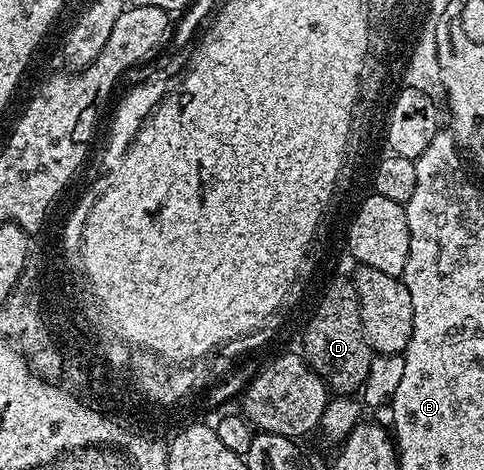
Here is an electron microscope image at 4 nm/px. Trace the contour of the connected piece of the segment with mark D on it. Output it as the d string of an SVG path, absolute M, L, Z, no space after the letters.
M348 276L337 277L325 289L317 310L305 325L301 345L306 365L321 376L330 394L353 395L362 388L368 377L368 368L374 359L367 339L363 335L363 319L359 315L359 299Z

